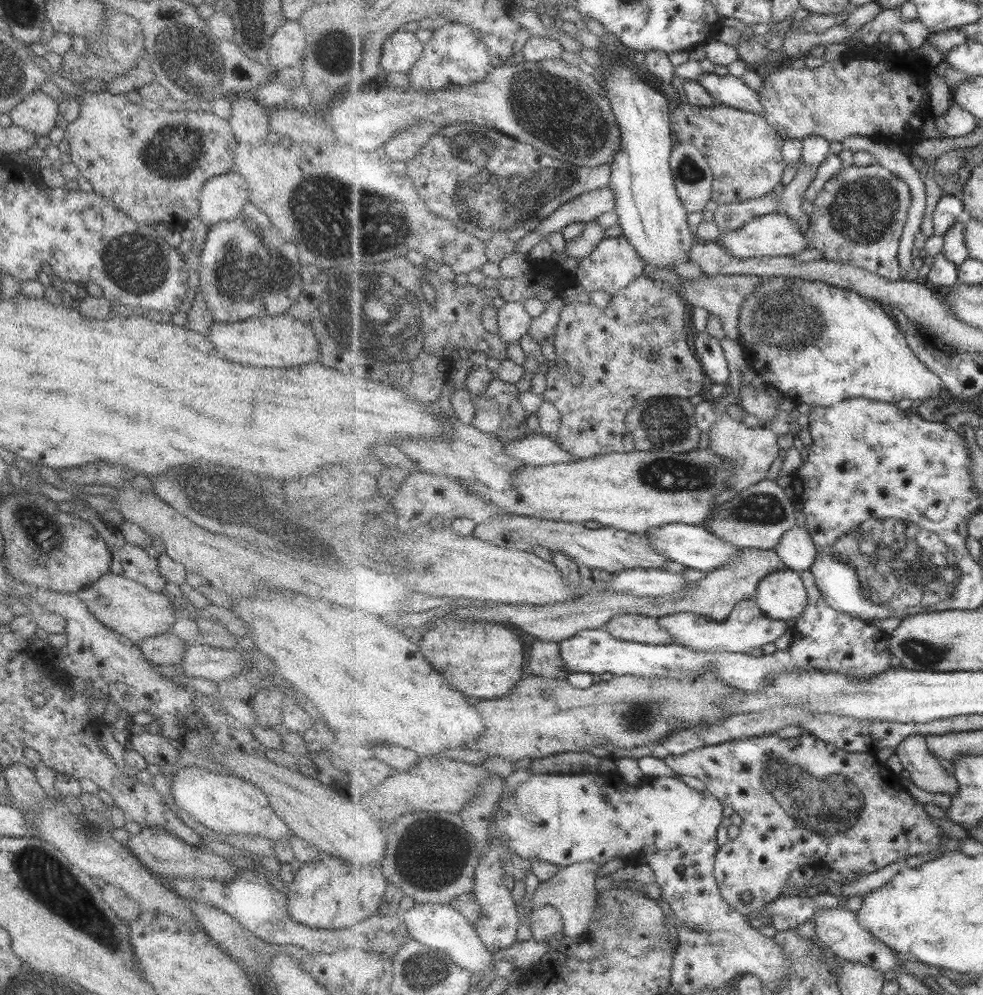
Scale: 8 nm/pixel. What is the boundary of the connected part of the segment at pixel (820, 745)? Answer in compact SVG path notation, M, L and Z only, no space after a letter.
M805 733L804 736L793 738L781 738L777 736L763 735L760 737L751 737L741 740L734 740L719 744L717 746L706 746L705 748L692 750L681 756L668 756L664 761L681 776L694 776L702 781L705 790L714 794L724 805L730 805L734 812L740 815L743 823L739 826L739 835L731 840L729 844L725 844L719 854L717 854L717 866L714 870L718 887L722 891L722 897L741 914L754 916L757 911L761 910L766 904L773 902L782 895L785 886L788 885L791 873L805 865L824 866L839 872L841 875L849 876L851 872L859 872L859 877L848 877L841 880L843 886L854 883L857 879L867 876L868 874L877 872L894 862L903 860L908 856L924 855L938 851L944 846L946 837L943 832L933 821L935 818L927 815L923 804L920 804L911 796L901 783L901 775L893 773L884 762L881 762L877 753L873 752L847 752L835 746L834 744L825 742L823 739L814 735Z

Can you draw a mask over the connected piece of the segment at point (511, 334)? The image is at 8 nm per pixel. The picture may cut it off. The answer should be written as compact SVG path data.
M520 302L501 304L497 310L498 335L507 344L520 342L530 333L533 318Z

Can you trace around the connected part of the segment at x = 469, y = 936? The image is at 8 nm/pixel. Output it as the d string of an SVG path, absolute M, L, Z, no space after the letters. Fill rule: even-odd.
M415 904L402 913L410 938L434 949L444 950L455 963L472 973L479 972L483 975L483 978L492 975L497 978L492 952L481 940L479 933L476 931L476 925L469 922L467 917L453 908L451 904Z

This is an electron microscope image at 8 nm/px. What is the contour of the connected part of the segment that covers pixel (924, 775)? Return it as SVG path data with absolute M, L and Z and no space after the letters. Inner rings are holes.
M923 735L908 736L896 747L896 756L902 763L904 774L907 774L917 787L930 793L946 793L950 796L960 791L960 782L955 773L950 774L939 764L939 758L930 751L927 739Z

